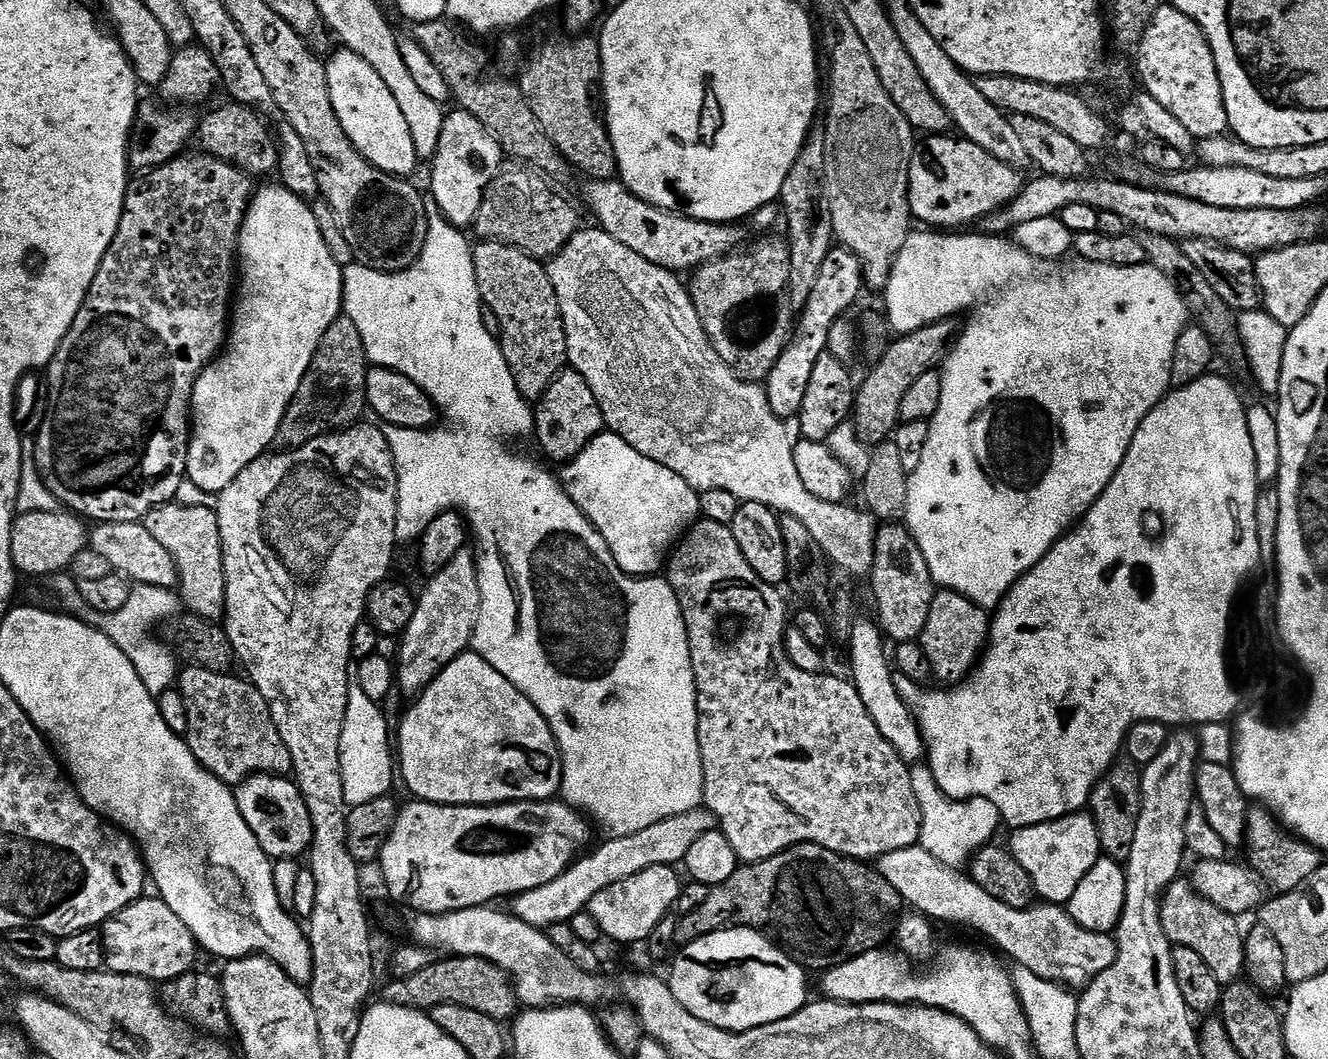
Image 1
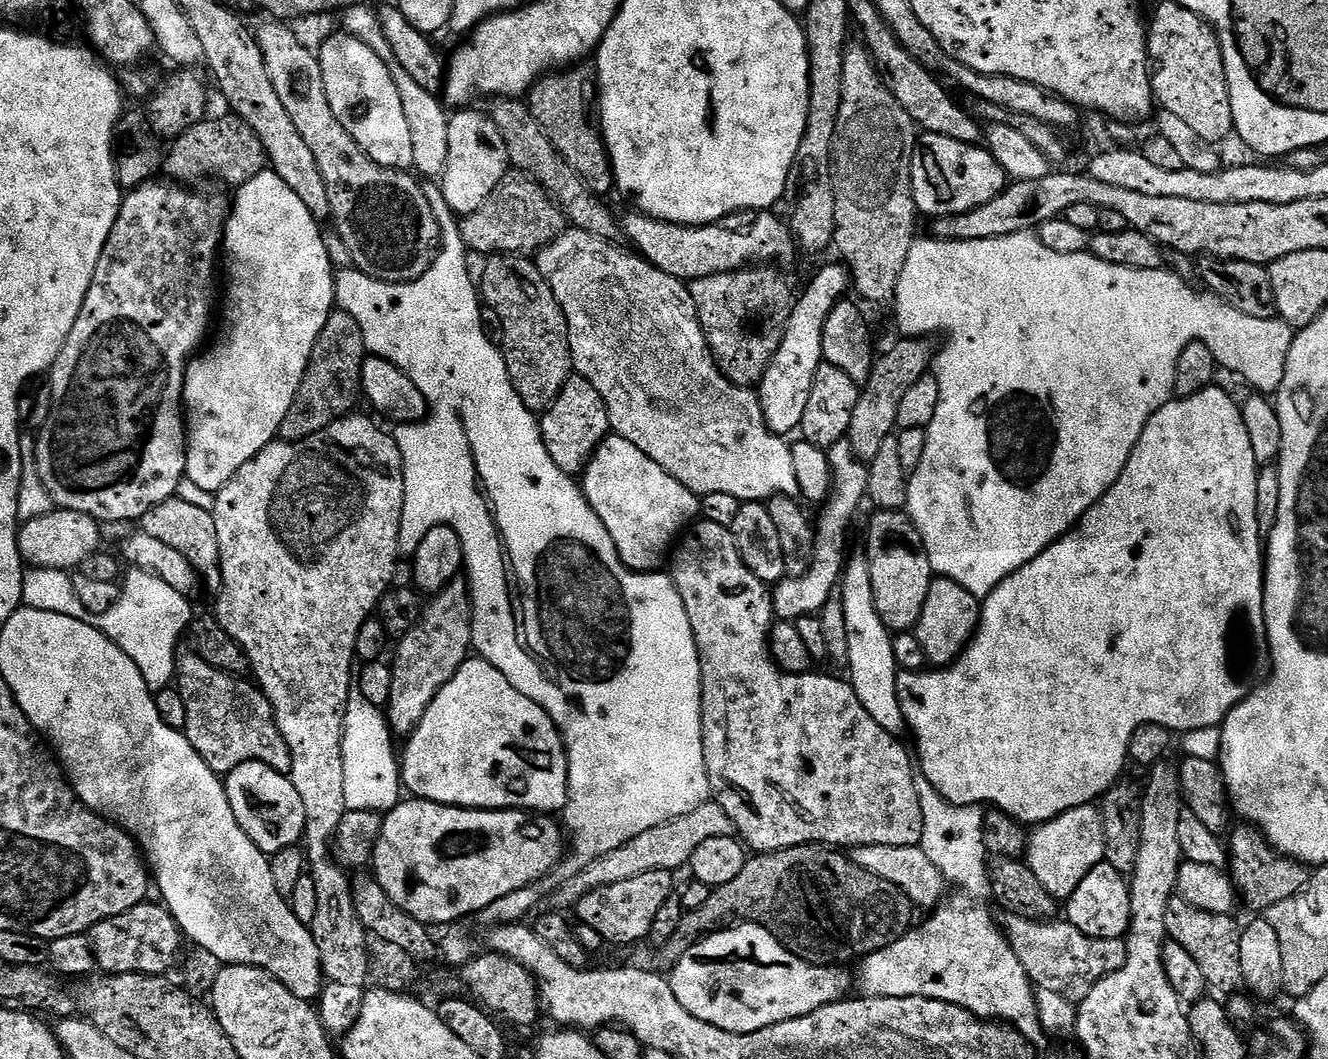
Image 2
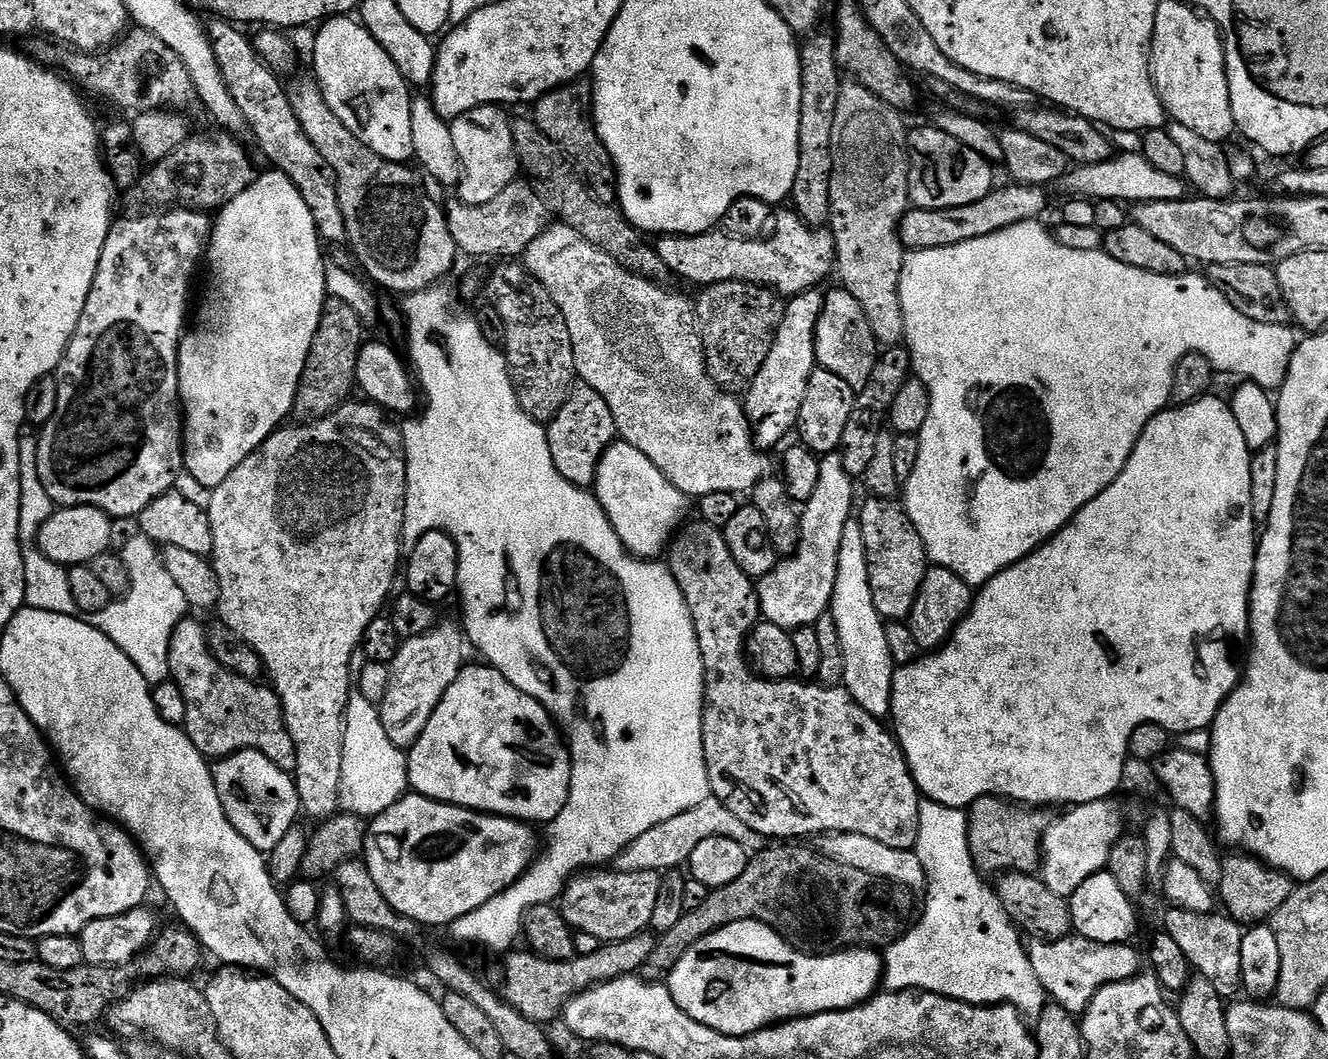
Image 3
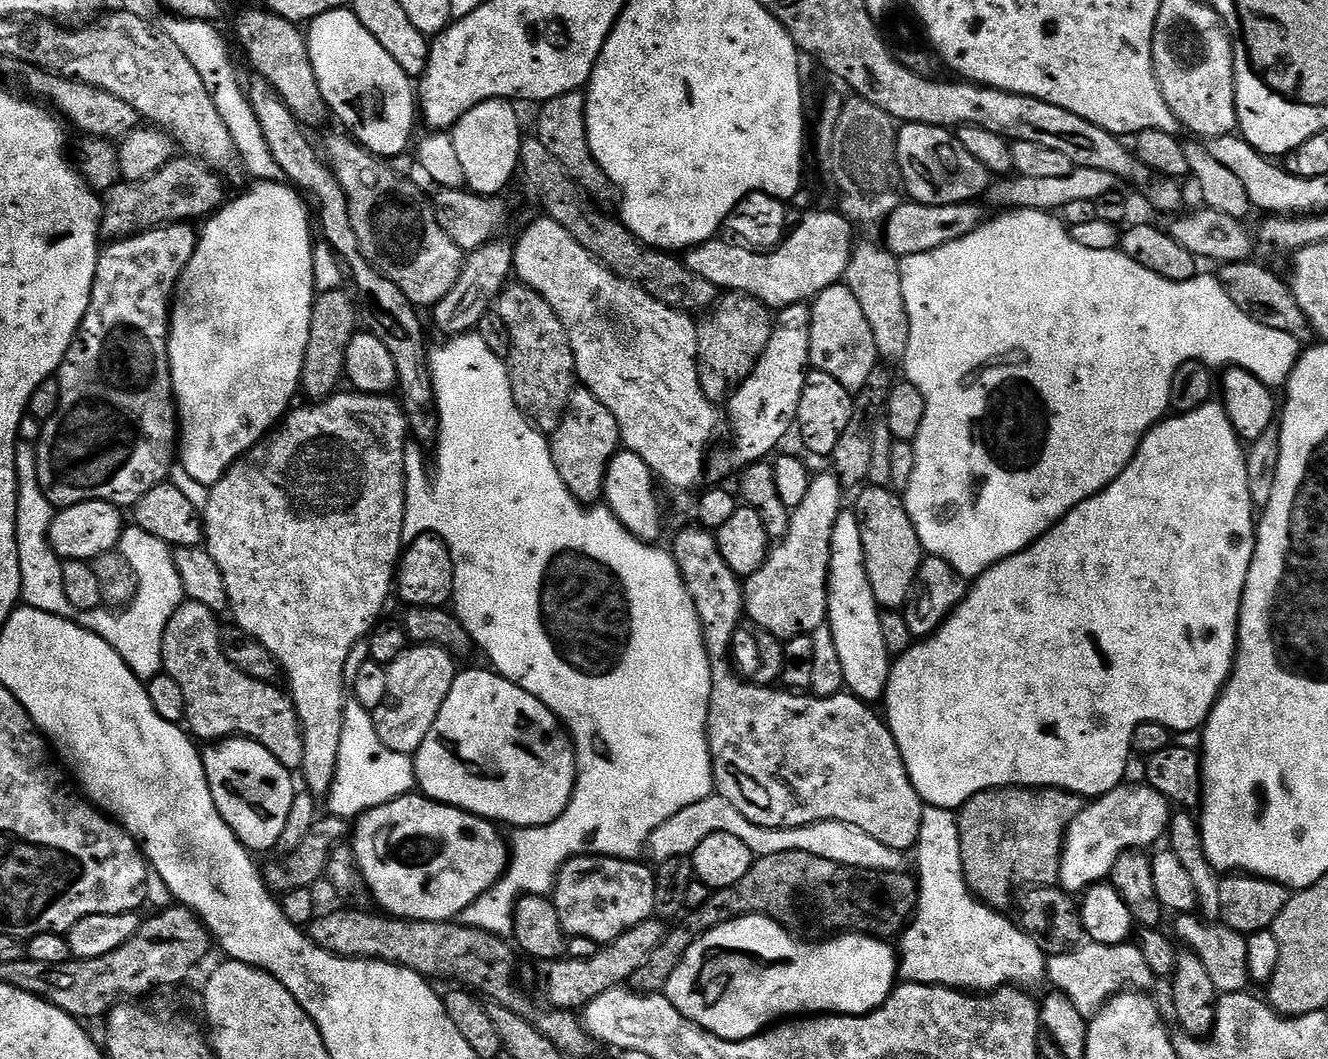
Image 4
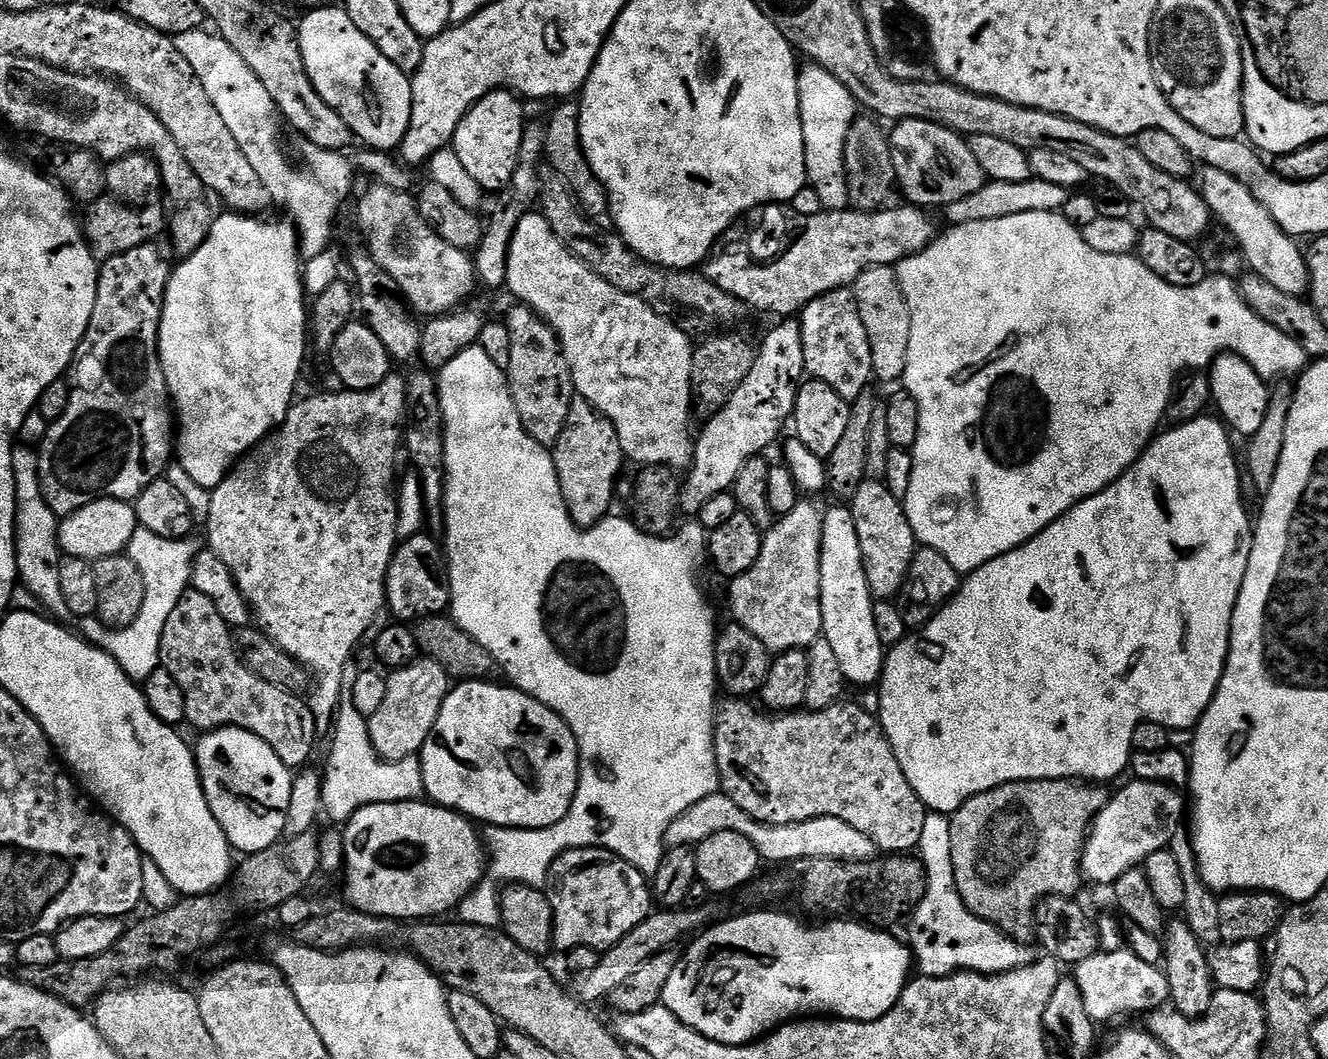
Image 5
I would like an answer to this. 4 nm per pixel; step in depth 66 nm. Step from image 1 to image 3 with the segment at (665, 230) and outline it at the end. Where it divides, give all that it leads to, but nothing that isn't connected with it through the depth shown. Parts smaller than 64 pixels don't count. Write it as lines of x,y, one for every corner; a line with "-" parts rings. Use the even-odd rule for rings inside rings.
738,202
727,212
722,221
723,227
726,226
732,233
738,234
738,237
727,236
726,233
720,232
721,230
703,232
697,236
661,236
655,241
654,247
662,258
662,262
666,262
669,273
671,273
673,277
681,276
682,279
689,280
690,283
696,284
695,286
707,286
717,284
718,282
750,282
751,284
762,286
763,288
771,288
772,291
781,298
791,298
811,288
820,288
821,285
823,285
823,280
826,279
828,275
830,277
833,275
836,266
836,243
834,242
831,231
817,230
815,227
806,223
795,210
789,210
789,212
780,211
784,210
776,206
769,206
763,202

